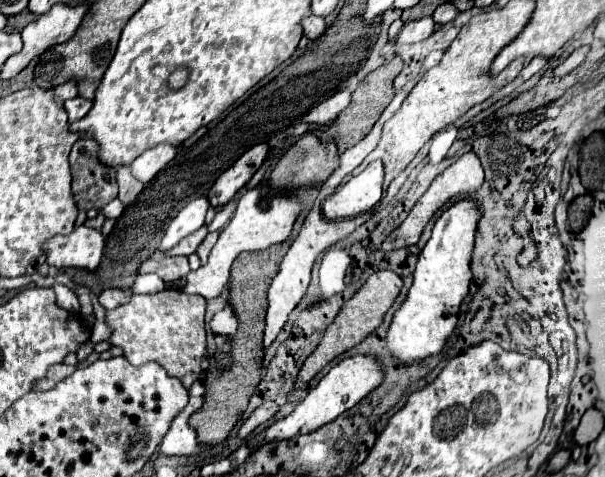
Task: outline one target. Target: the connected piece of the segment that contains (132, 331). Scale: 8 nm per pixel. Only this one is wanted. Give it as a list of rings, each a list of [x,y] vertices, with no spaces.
[[[165,288],[155,294],[133,294],[129,302],[121,304],[119,308],[107,310],[105,312],[105,324],[111,330],[111,336],[107,338],[109,344],[119,346],[123,350],[123,356],[133,364],[133,366],[143,366],[147,362],[157,362],[169,376],[183,380],[181,384],[189,388],[203,372],[201,360],[205,356],[205,298],[185,294],[183,290],[175,288]]]

